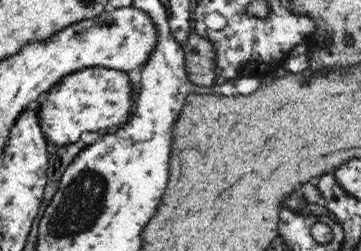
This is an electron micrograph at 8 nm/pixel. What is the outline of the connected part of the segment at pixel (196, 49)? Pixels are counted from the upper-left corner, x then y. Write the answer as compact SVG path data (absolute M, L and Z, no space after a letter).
M193 31L182 45L184 62L189 79L198 86L213 87L214 81L214 53L209 40L202 38Z

